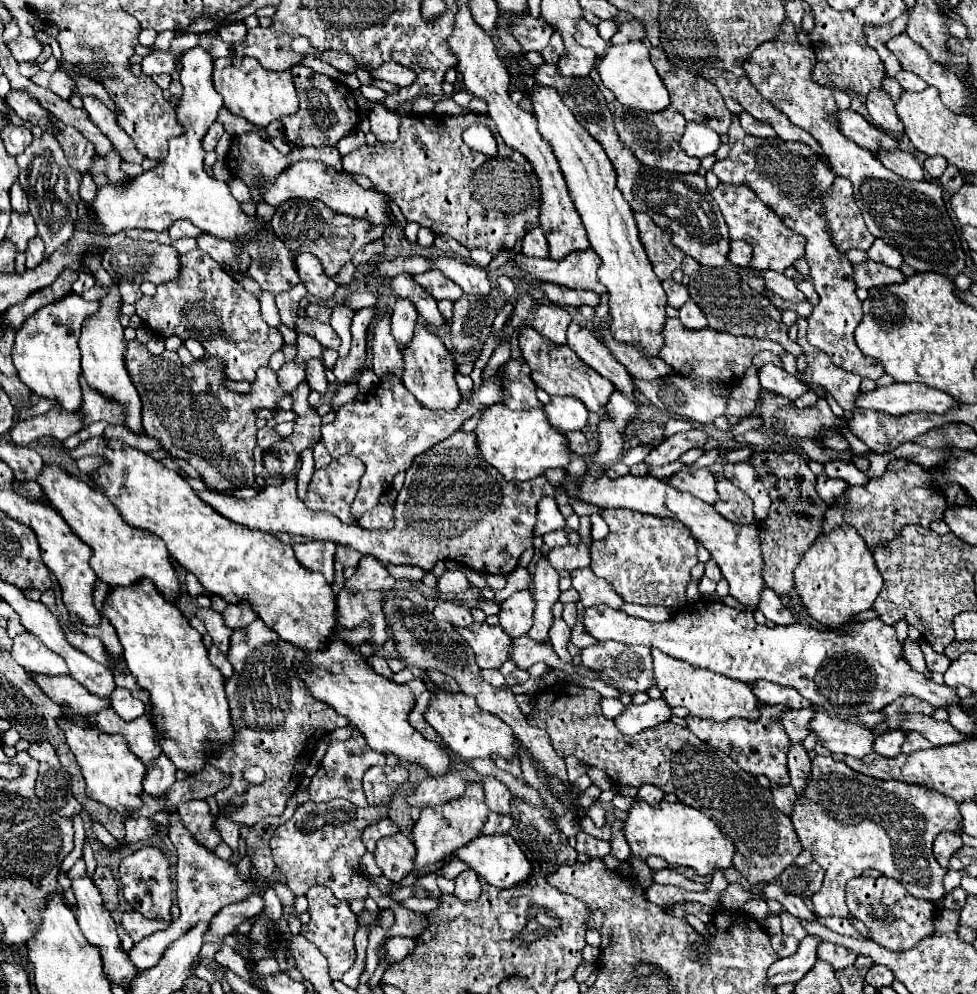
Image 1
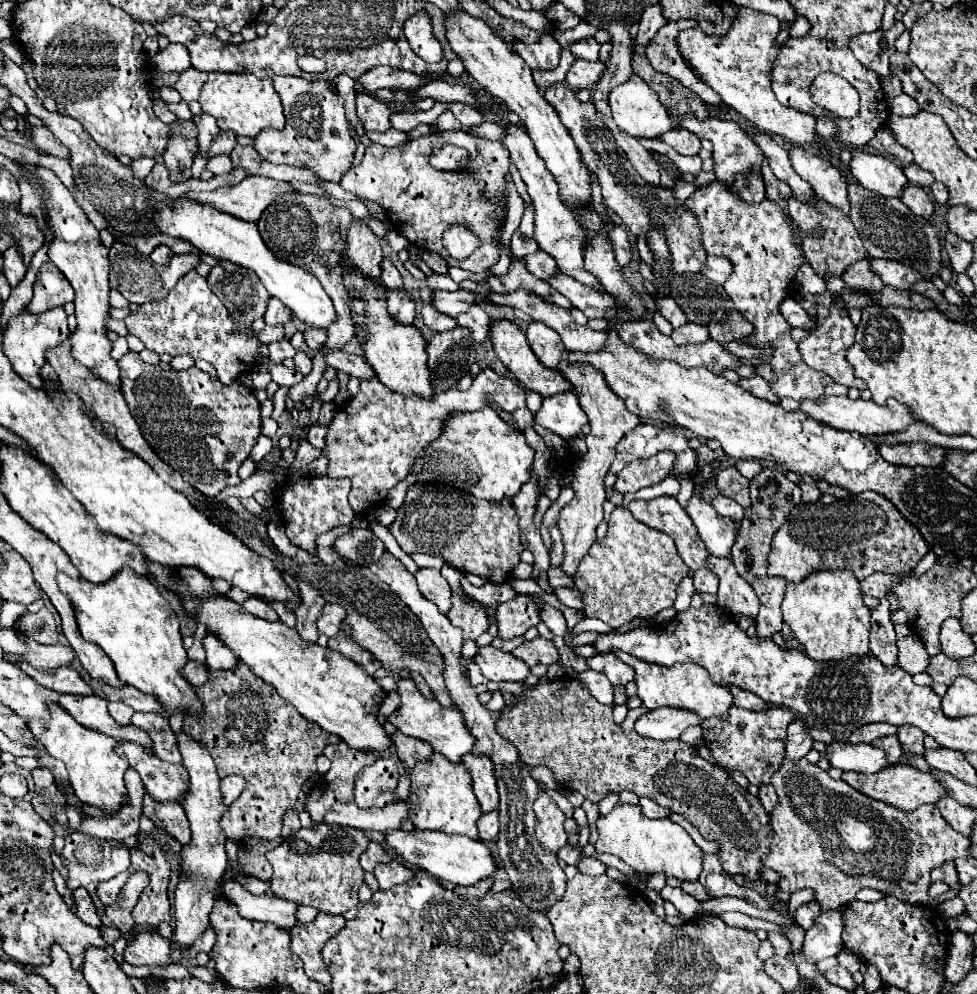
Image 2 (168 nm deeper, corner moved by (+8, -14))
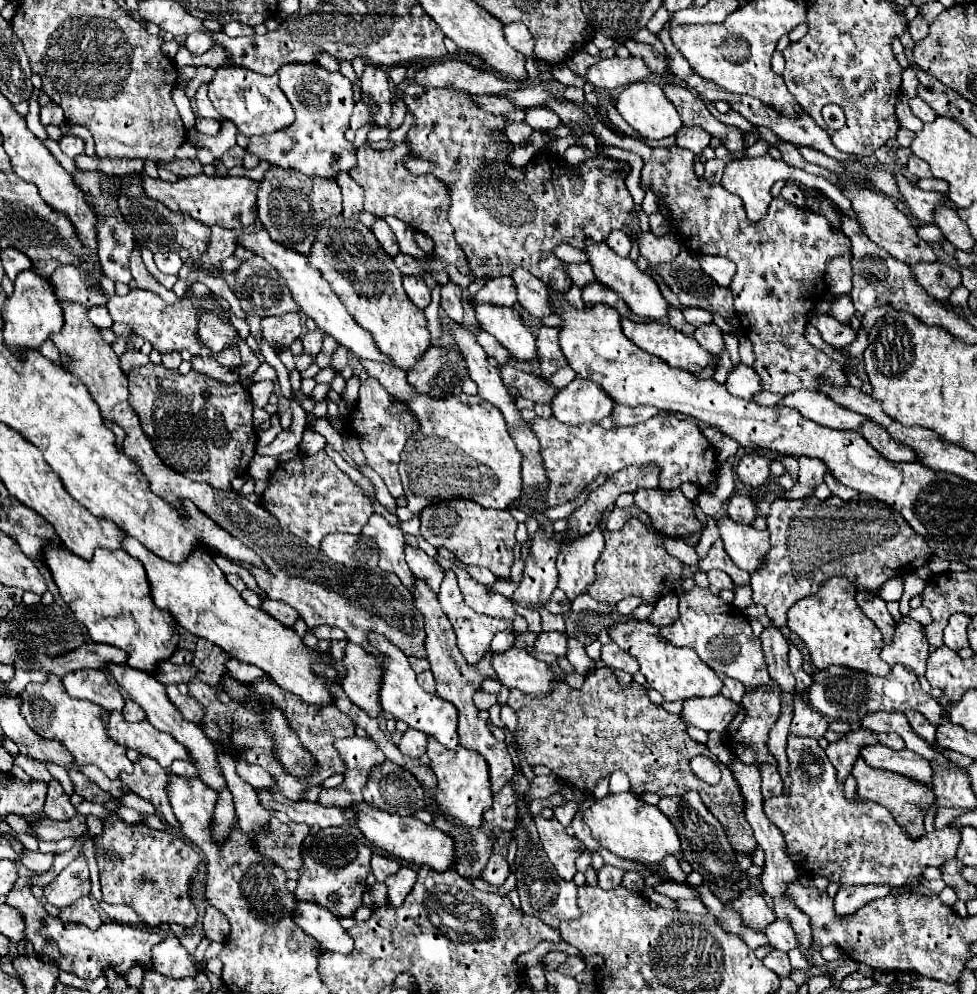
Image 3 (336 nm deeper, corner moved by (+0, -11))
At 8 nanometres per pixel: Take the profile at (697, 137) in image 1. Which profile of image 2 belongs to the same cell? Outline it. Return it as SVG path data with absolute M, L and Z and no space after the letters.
M675 127L661 135L661 139L671 145L679 155L697 155L701 149L701 139L697 135L691 135L691 131L683 131L683 127Z

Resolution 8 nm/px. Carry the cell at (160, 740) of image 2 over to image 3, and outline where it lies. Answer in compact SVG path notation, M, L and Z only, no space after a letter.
M173 762L169 770L171 770L173 774L177 774L177 776L187 776L187 778L197 776L197 768L195 768L191 762Z

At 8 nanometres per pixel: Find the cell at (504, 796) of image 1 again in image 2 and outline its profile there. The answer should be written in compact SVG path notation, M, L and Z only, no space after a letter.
M469 753L463 757L463 765L473 777L473 789L483 813L495 811L499 807L499 793L493 775L493 763L487 757L477 757Z

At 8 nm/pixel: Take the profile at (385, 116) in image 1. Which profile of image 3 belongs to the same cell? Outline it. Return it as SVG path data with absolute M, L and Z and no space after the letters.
M365 64L365 72L361 76L363 92L371 94L373 102L377 104L379 112L375 116L379 126L385 126L391 118L391 92L389 92L389 76L383 68L371 68L371 64Z

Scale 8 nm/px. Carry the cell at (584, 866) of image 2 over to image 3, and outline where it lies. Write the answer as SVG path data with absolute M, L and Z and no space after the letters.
M603 866L603 870L599 872L599 886L603 888L603 890L611 890L611 888L615 888L615 886L619 886L621 884L621 880L623 880L623 870L621 868L615 868L615 866Z

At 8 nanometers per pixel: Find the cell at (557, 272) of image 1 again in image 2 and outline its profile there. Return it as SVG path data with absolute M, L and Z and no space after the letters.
M563 273L547 279L547 283L551 287L555 287L555 291L565 295L573 303L573 307L583 311L587 315L587 319L605 317L611 307L613 307L613 315L615 315L615 307L617 305L613 301L613 297L603 293L603 291L599 291L599 289L587 287L587 285L579 283L577 279L571 279L569 275L563 275Z

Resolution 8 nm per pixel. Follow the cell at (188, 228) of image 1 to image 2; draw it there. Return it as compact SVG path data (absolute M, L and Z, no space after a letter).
M157 245L157 247L155 247L155 251L153 251L149 257L151 257L155 263L165 265L165 263L169 263L171 255L173 255L173 251L171 251L167 245Z

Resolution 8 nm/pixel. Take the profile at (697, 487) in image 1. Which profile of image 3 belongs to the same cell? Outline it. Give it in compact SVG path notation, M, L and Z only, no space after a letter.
M727 516L717 522L717 528L727 554L739 568L751 574L767 562L767 552L771 546L767 530L755 530L753 526L737 524Z

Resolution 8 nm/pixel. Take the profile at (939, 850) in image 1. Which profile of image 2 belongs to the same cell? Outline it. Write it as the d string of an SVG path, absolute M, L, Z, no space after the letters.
M945 861L943 865L935 867L931 871L931 879L933 881L943 881L947 883L951 889L959 889L959 879L957 879L957 871L955 871L955 863L953 861Z

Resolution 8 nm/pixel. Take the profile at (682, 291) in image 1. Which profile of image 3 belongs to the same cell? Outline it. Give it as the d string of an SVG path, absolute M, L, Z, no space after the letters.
M685 308L683 316L685 316L685 320L687 320L689 324L693 324L695 328L699 328L699 326L703 326L703 324L711 324L711 322L713 322L711 312L709 312L709 310L703 310L703 308Z

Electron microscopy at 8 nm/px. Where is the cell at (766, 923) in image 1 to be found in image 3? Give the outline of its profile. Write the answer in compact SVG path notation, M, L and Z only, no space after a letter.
M779 950L769 952L769 954L765 956L763 964L765 964L767 968L771 968L771 970L773 970L777 976L781 976L781 978L793 970L791 964L789 964L789 956L783 954L783 952L779 952Z

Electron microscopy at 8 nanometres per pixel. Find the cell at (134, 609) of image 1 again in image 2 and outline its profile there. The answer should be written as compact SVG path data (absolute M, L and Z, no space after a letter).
M125 567L103 585L93 585L83 579L69 579L63 573L57 581L75 607L77 625L83 639L97 643L111 657L121 683L155 695L169 717L183 711L183 717L197 721L203 719L203 703L199 703L195 687L181 675L181 669L187 665L189 657L179 633L179 617L149 579L137 577L129 567Z

